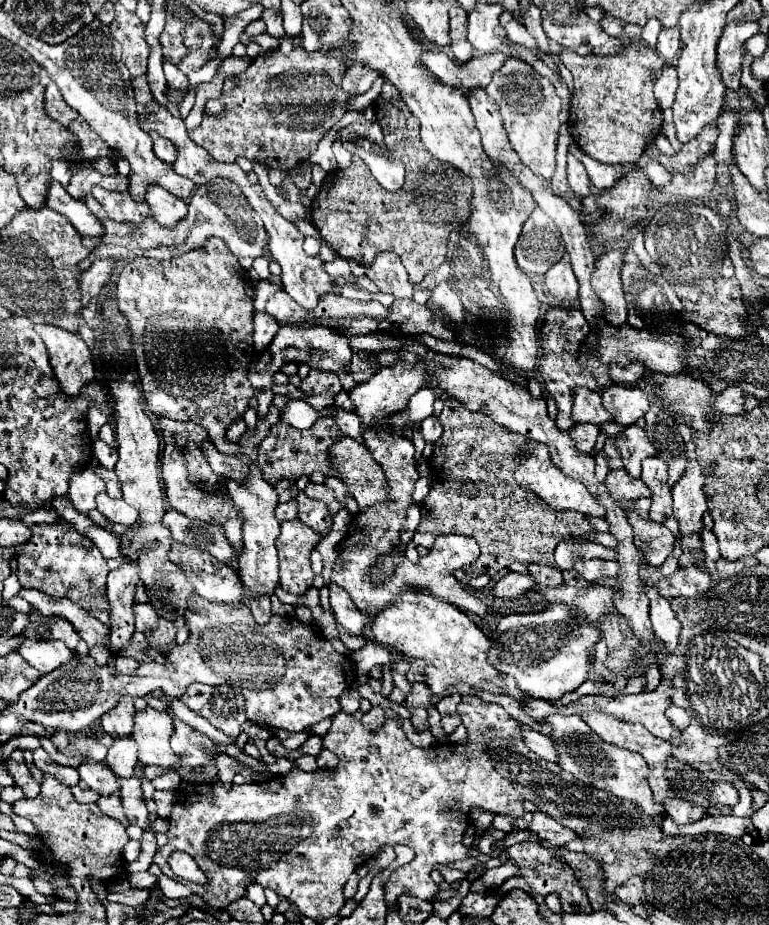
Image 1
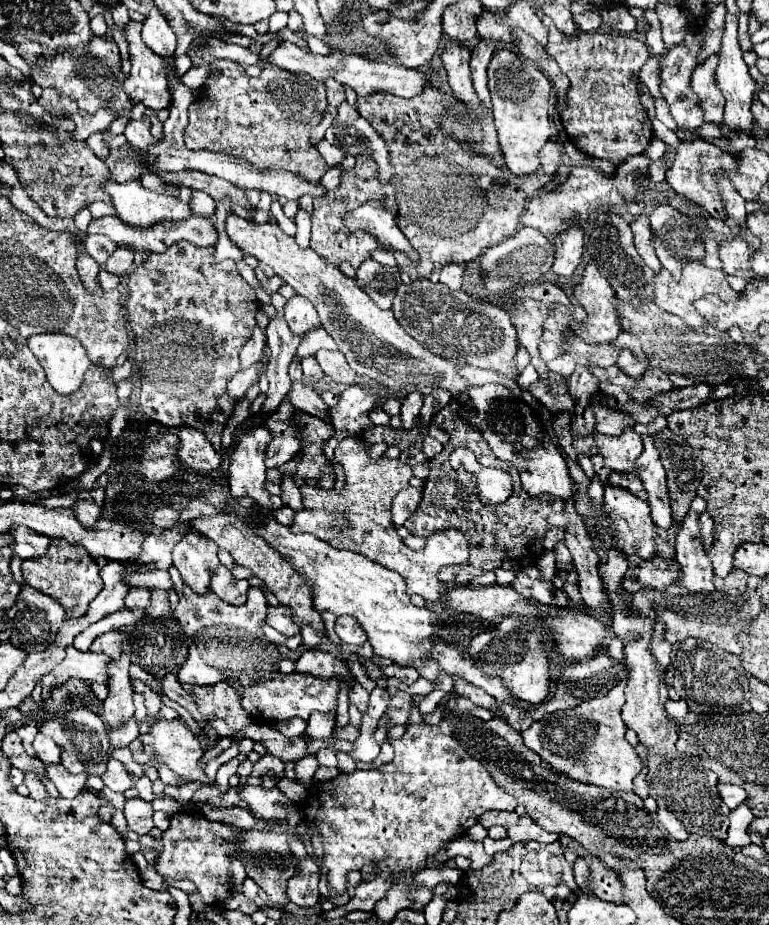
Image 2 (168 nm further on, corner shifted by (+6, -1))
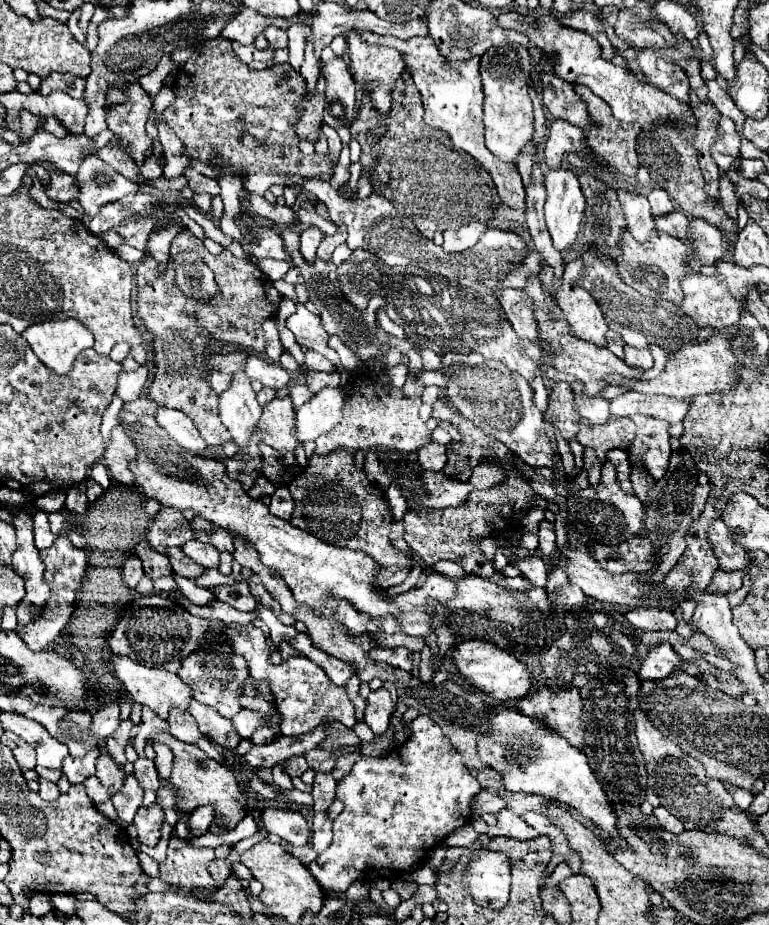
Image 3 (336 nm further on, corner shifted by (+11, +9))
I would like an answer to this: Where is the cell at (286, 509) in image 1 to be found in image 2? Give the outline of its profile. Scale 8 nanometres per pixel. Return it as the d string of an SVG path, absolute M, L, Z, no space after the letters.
M281 506L279 510L275 510L275 514L273 514L273 518L279 524L283 524L283 526L291 526L293 524L293 516L295 516L295 512L291 508L285 508L285 506Z

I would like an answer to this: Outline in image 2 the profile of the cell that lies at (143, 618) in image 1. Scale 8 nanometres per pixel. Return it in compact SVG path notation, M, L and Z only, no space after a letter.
M131 588L125 596L125 608L127 610L147 610L149 608L149 590L147 588Z

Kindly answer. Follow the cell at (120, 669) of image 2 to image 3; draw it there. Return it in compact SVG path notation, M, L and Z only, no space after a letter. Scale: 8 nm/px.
M110 702L104 710L98 710L92 716L92 738L96 738L98 742L108 738L118 724L120 724L120 706L116 702Z

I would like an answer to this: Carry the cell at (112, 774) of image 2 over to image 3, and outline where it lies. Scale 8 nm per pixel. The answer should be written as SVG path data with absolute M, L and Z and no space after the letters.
M108 754L98 756L98 760L96 760L96 776L110 794L116 794L124 786L124 780L126 780L124 770L118 764L114 764L114 760Z

